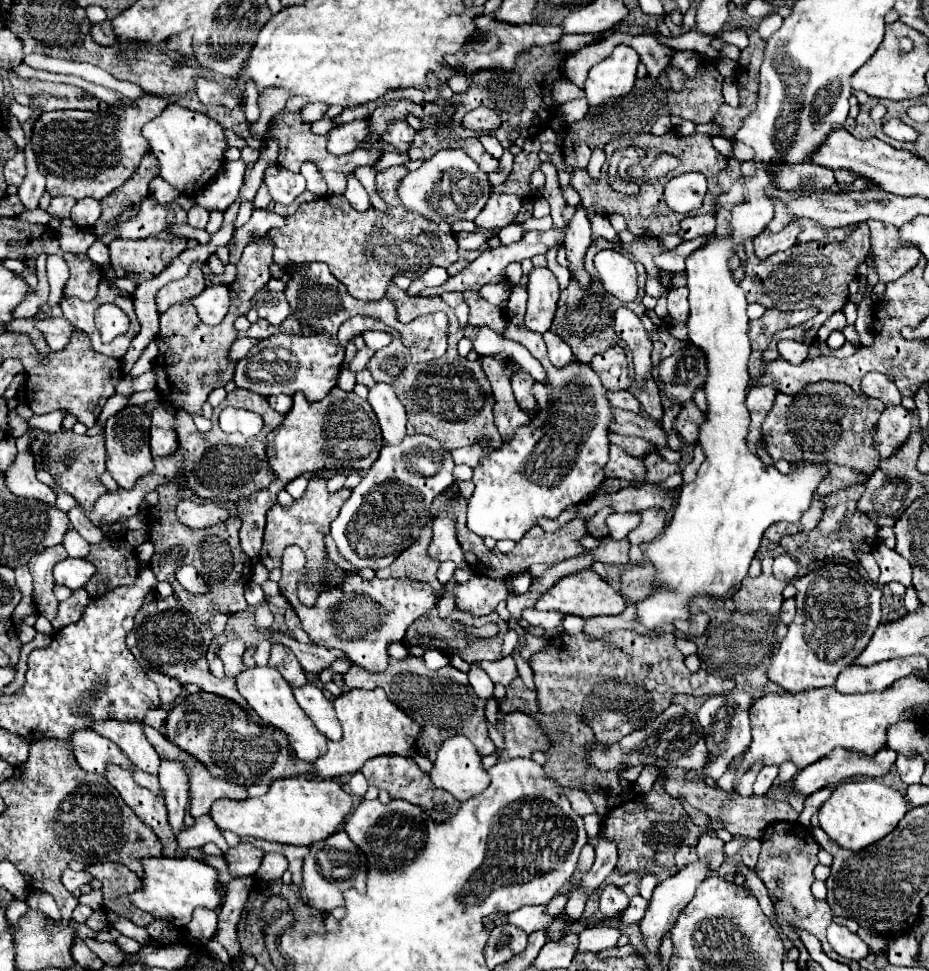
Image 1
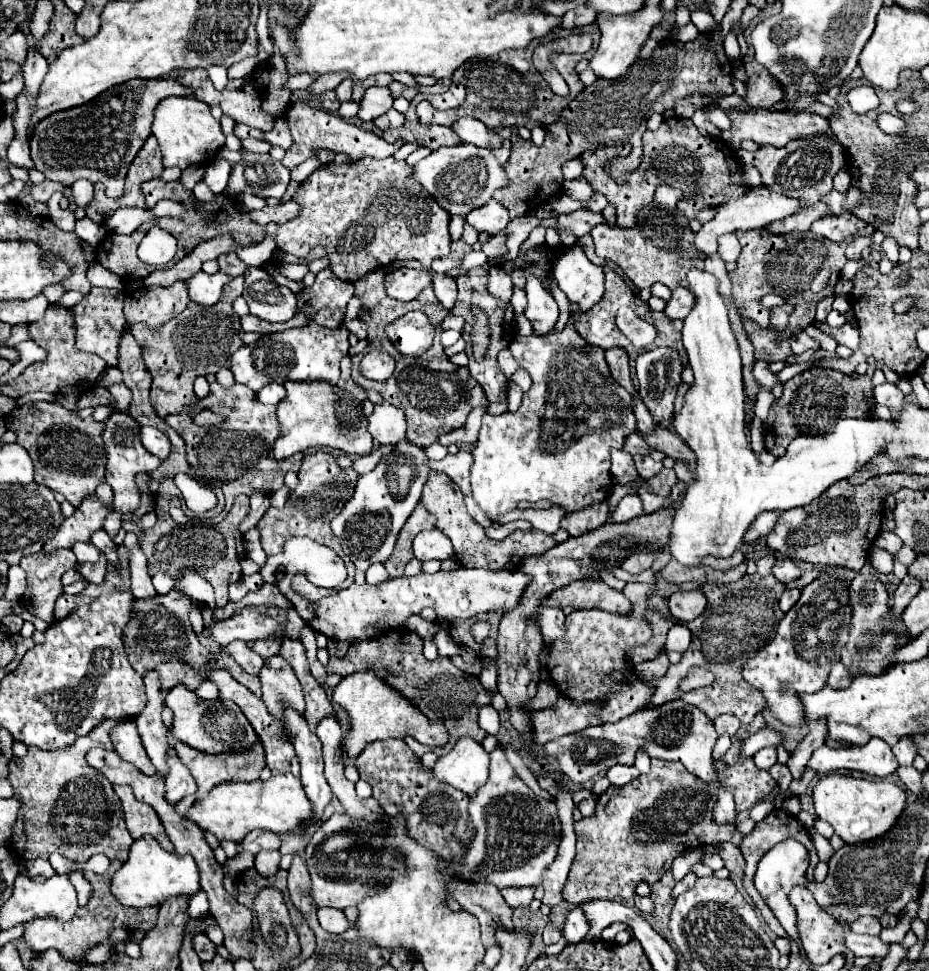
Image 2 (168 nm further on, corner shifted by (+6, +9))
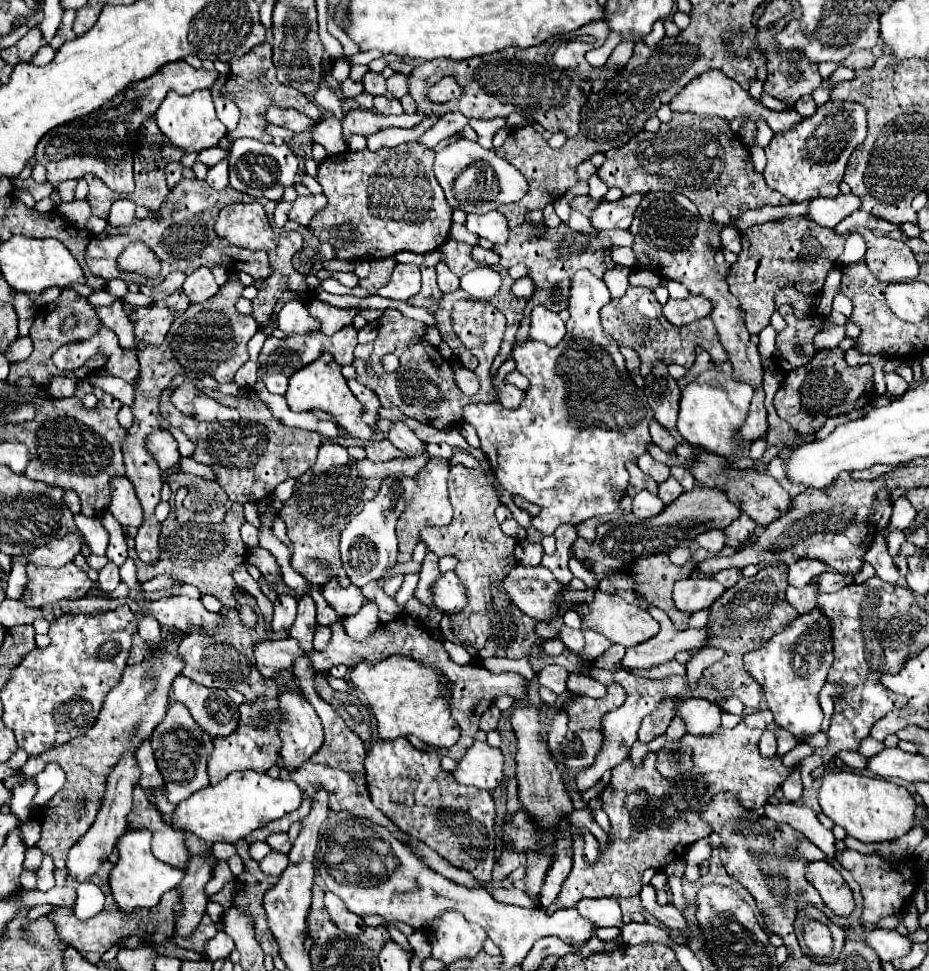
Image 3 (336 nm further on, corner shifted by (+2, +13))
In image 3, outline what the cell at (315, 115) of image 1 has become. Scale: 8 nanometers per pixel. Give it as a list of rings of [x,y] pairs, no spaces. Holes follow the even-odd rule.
[[[346,79],[346,81],[342,83],[342,87],[340,87],[340,93],[342,93],[344,97],[356,97],[356,95],[360,95],[362,91],[364,91],[362,81],[352,81],[352,79]]]

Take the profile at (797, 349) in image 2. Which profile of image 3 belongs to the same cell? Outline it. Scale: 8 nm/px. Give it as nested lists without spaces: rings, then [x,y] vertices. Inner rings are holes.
[[[832,325],[832,327],[820,331],[820,333],[814,337],[814,347],[816,347],[816,351],[828,349],[828,347],[830,347],[830,349],[832,349],[832,347],[838,347],[844,337],[846,337],[846,327]]]

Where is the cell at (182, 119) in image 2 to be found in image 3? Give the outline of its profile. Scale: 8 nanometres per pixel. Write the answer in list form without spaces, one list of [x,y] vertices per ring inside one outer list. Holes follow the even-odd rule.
[[[202,89],[202,91],[194,91],[192,95],[178,95],[176,91],[170,91],[166,95],[166,99],[162,101],[162,105],[158,107],[156,111],[156,123],[160,127],[160,131],[180,149],[184,149],[186,153],[192,153],[192,151],[202,151],[202,149],[208,149],[208,147],[214,147],[218,145],[218,141],[226,135],[226,127],[224,123],[216,117],[216,111],[214,111],[214,101],[212,101],[212,95],[208,89]]]

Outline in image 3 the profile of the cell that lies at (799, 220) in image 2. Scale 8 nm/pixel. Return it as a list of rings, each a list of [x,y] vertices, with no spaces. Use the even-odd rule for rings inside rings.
[[[840,193],[836,197],[818,197],[810,203],[810,211],[806,217],[814,219],[822,227],[836,227],[844,217],[852,215],[854,211],[860,209],[860,197],[854,193]]]

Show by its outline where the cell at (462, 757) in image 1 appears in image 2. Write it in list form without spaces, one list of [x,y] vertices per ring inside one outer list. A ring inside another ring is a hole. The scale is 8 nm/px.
[[[460,737],[446,755],[438,757],[432,773],[438,781],[444,781],[470,797],[488,781],[488,765],[490,755],[484,747],[470,737]]]

